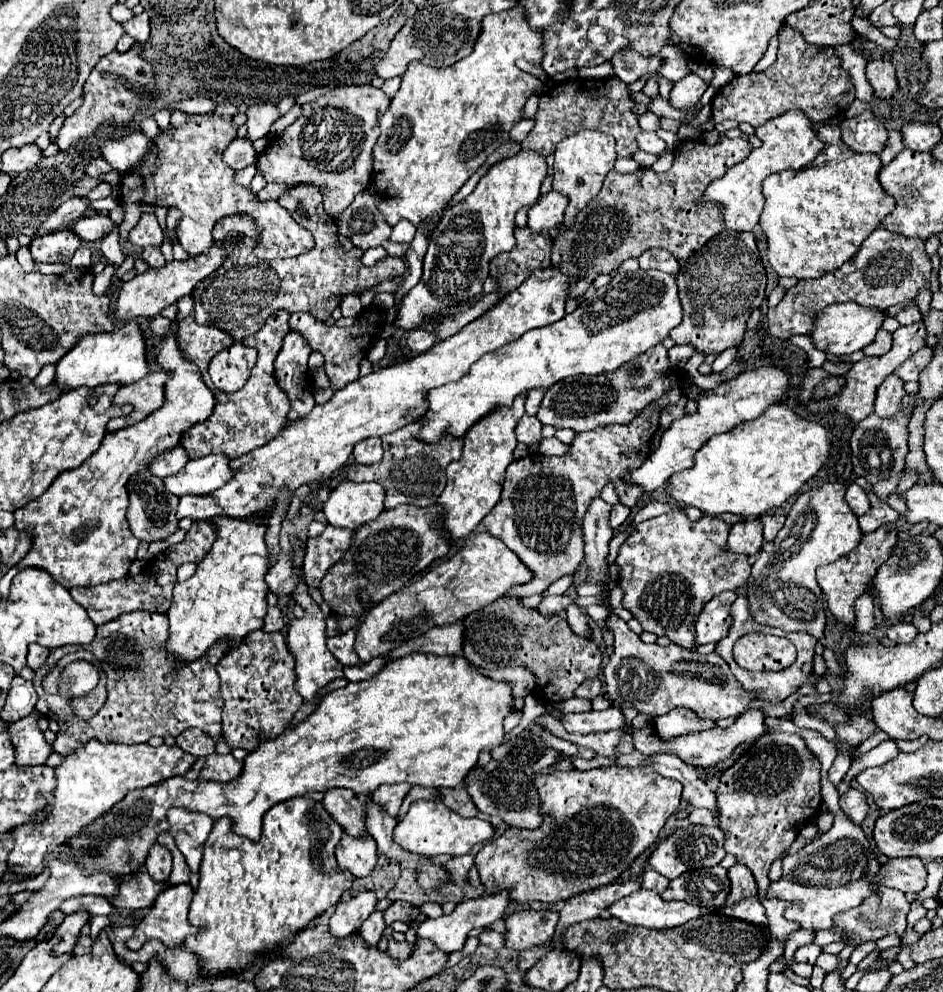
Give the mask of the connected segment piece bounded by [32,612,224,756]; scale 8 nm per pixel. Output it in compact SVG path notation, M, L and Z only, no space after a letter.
M131 612L113 622L97 626L97 634L91 644L81 646L93 652L105 674L107 674L107 702L101 710L89 718L79 719L72 709L63 706L59 695L49 695L41 686L43 676L57 664L57 660L69 652L77 652L79 646L63 646L49 652L47 662L37 668L33 685L38 695L35 705L43 715L59 722L61 732L53 742L57 754L67 756L73 748L87 744L89 740L115 742L115 744L139 744L147 742L151 736L179 736L187 728L201 728L209 732L215 740L221 738L221 717L224 701L221 697L220 678L215 672L215 664L223 658L223 652L209 652L205 660L195 660L193 664L181 664L181 668L171 670L165 652L165 636L169 632L169 622L165 614L153 612Z

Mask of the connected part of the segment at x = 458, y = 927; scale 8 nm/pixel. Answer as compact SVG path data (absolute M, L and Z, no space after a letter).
M497 892L493 896L481 896L477 900L465 900L461 904L455 906L455 910L451 914L445 914L441 918L425 918L417 930L417 940L419 938L429 938L441 952L445 954L453 954L453 952L459 952L463 950L467 938L469 938L469 932L473 928L487 928L489 924L493 924L495 920L499 920L503 916L507 908L507 892Z

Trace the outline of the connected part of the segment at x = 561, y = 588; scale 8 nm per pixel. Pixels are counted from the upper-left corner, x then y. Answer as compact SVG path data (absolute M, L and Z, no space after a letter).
M563 576L559 580L555 580L541 596L551 596L551 594L565 594L565 590L573 584L573 578L571 576Z

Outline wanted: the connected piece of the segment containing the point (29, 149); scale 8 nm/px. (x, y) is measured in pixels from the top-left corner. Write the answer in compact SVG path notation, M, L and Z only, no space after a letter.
M27 144L21 148L9 148L1 156L1 172L19 174L23 170L35 168L37 160L41 160L41 150L35 144Z

